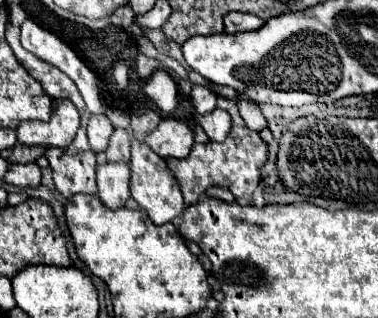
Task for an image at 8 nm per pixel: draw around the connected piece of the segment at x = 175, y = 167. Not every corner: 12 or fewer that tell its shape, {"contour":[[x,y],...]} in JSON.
{"contour":[[233,126],[220,142],[168,158],[184,204],[208,186],[236,198],[260,184],[260,134]]}

